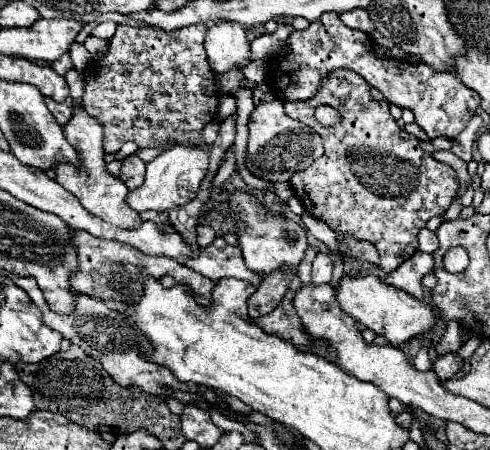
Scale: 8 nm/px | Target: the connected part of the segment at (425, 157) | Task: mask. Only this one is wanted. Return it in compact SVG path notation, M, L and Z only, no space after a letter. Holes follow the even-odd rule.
M333 71L323 81L313 99L285 101L285 111L289 117L313 127L321 135L325 145L325 153L317 161L313 161L313 165L307 171L297 171L291 177L289 183L295 195L301 199L301 203L313 217L325 221L337 233L337 239L343 235L353 235L355 239L371 241L381 255L379 267L385 273L397 269L405 259L409 259L417 251L419 229L423 229L431 217L443 215L447 211L457 191L457 173L453 171L453 167L439 163L429 153L425 153L419 147L419 139L409 135L395 123L389 111L389 103L372 98L370 85L365 83L363 77L357 77L357 73L353 71ZM319 105L337 107L341 111L341 123L335 127L323 127L313 117L313 111Z

